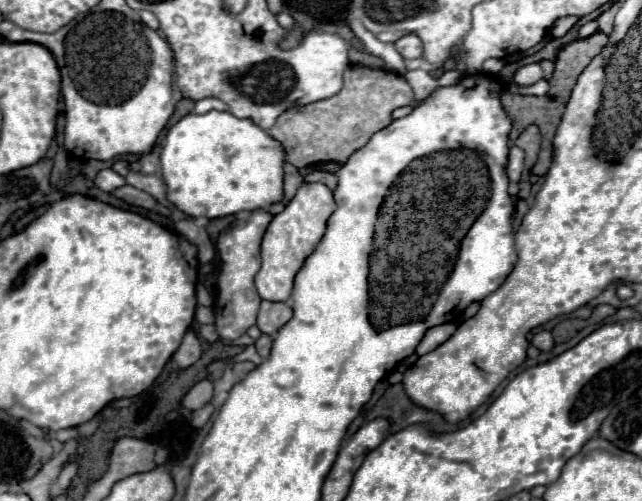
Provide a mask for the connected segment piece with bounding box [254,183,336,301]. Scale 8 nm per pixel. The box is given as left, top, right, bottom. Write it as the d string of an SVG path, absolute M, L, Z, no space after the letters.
M302 183L286 209L272 219L262 241L262 267L254 279L258 295L262 299L286 301L290 297L294 277L324 237L326 221L334 213L334 209L336 203L332 191L324 183Z

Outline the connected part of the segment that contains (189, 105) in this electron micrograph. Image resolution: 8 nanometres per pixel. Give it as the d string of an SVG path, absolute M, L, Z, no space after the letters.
M180 99L180 101L176 103L176 111L174 111L168 127L174 125L176 121L180 121L184 115L188 115L188 113L192 113L192 111L194 111L194 101L192 101L192 99Z

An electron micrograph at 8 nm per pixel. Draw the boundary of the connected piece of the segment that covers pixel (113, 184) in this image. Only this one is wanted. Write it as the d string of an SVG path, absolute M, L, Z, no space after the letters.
M102 169L102 171L96 175L96 179L94 179L94 185L96 185L98 189L106 191L106 193L112 193L114 189L122 187L124 183L126 183L124 177L120 177L118 173L114 173L112 169Z

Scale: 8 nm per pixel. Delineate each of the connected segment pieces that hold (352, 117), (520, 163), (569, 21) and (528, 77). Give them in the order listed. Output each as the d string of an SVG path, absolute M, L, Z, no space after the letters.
M352 67L344 73L344 87L330 99L322 99L310 105L294 105L268 129L268 135L282 143L286 159L294 167L306 167L324 161L344 163L350 153L364 147L370 137L392 123L392 111L404 105L418 107L408 81L392 71Z
M516 145L510 147L510 155L508 155L508 179L510 181L518 181L520 173L524 167L524 151Z
M562 17L562 19L558 19L556 23L554 23L554 29L552 29L552 37L564 37L570 29L572 29L572 25L576 23L576 17Z
M538 63L524 65L514 73L514 83L518 83L518 85L534 85L540 79L542 79L542 69Z

